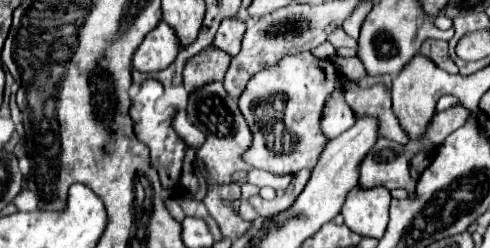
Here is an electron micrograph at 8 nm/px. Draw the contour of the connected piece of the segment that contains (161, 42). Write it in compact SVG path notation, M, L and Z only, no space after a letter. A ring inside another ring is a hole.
M160 22L134 52L134 68L138 72L164 70L174 62L178 52L180 46L176 34L172 32L172 28L168 28L168 24Z

